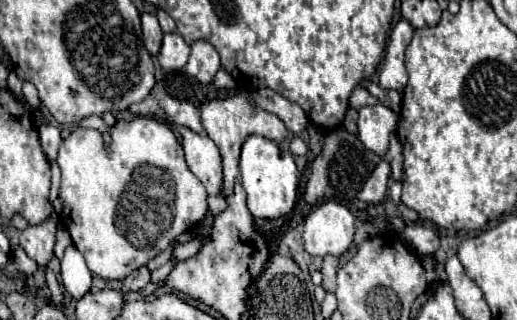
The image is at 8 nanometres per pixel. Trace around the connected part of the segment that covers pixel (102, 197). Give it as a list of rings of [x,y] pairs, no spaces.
[[[140,116],[130,122],[116,122],[112,142],[104,146],[102,134],[92,128],[76,128],[58,150],[58,166],[62,170],[60,198],[64,210],[60,222],[68,228],[76,250],[86,258],[92,274],[106,280],[124,280],[130,272],[164,252],[182,232],[200,222],[208,210],[206,190],[188,170],[182,146],[168,124],[152,116]]]

